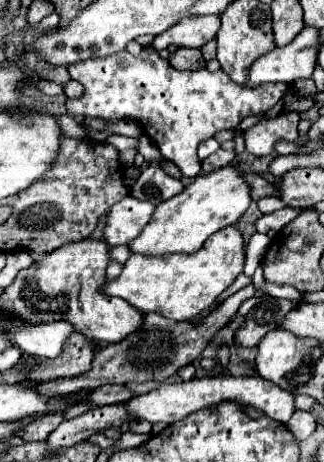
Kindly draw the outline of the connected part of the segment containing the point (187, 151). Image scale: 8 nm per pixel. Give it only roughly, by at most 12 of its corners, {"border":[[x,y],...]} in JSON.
{"border":[[139,58],[71,64],[77,118],[139,120],[187,178],[199,142],[269,112],[283,82],[251,90],[223,70]]}

